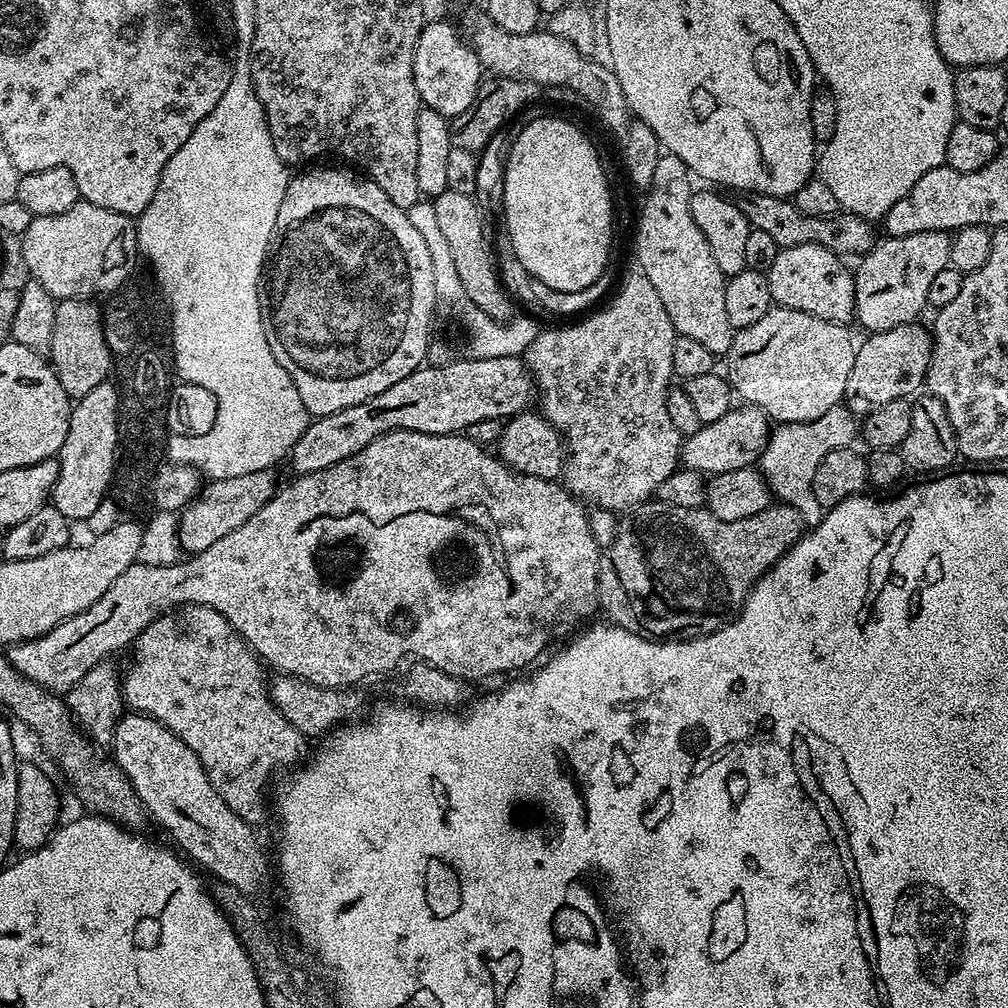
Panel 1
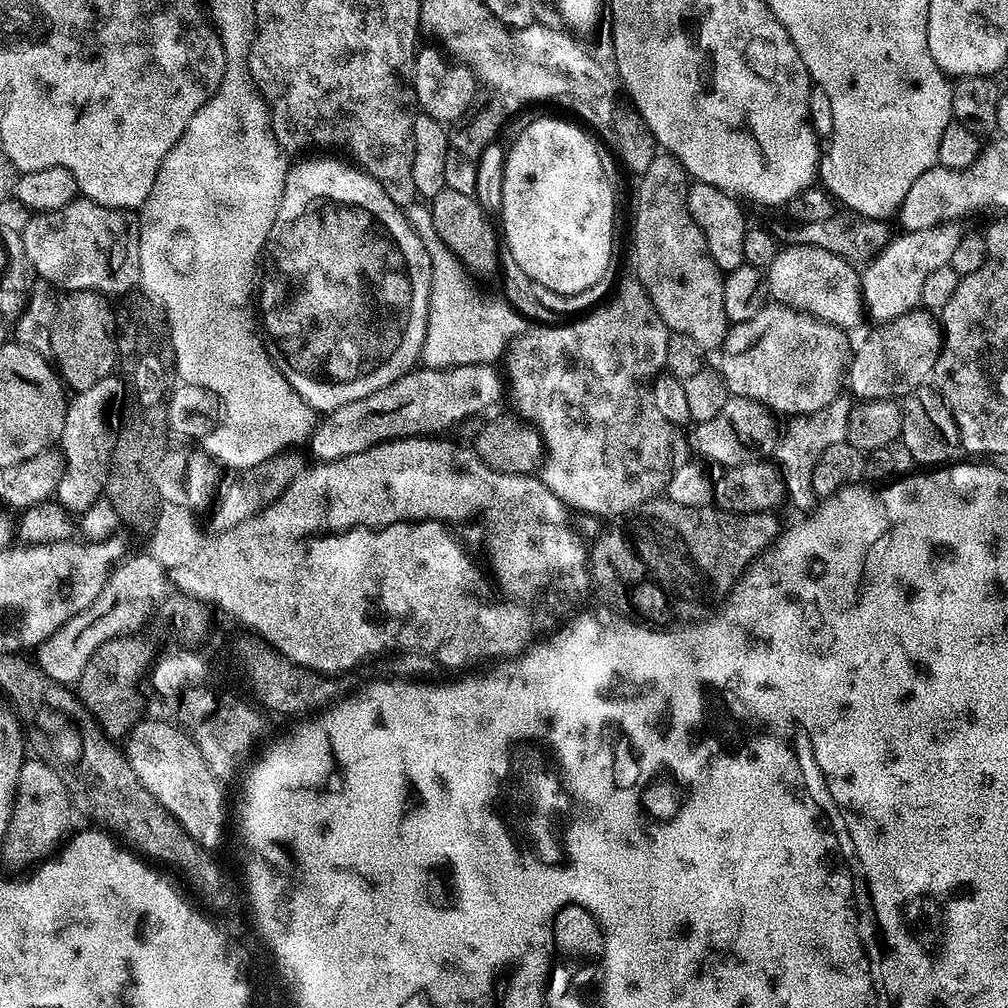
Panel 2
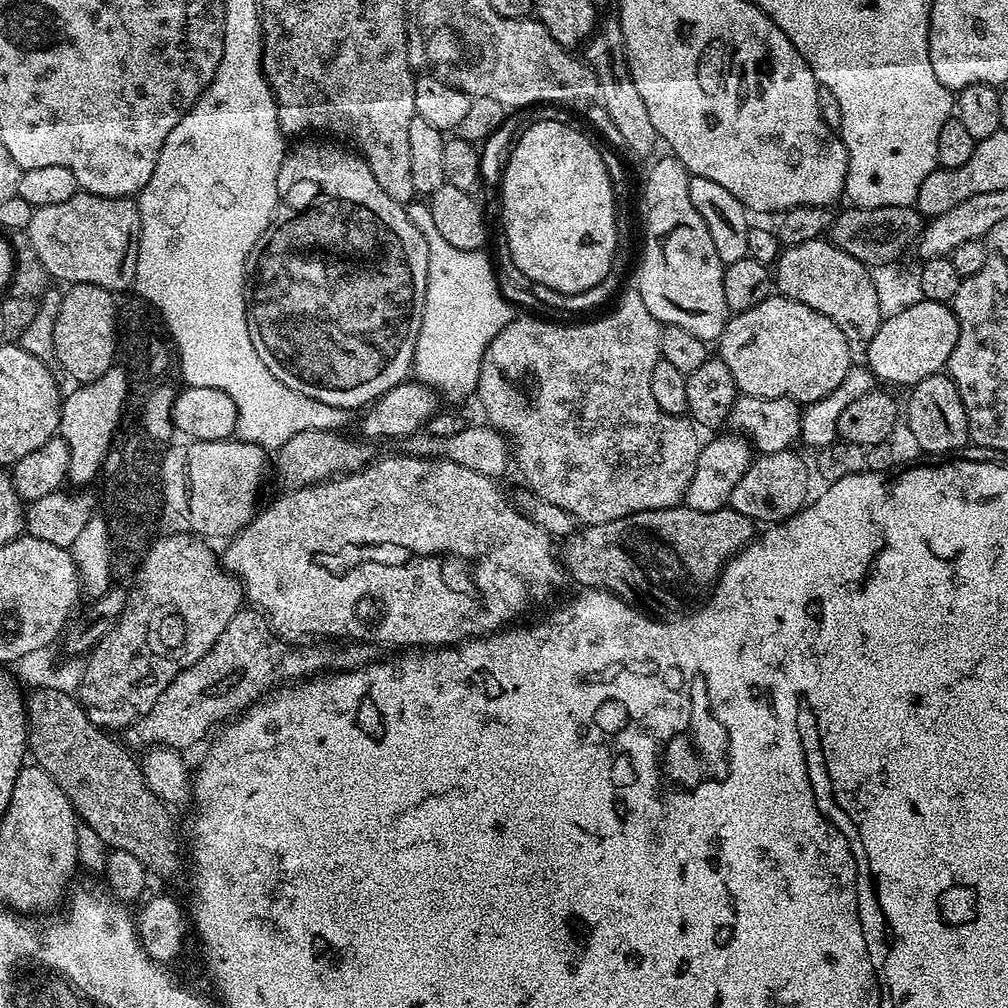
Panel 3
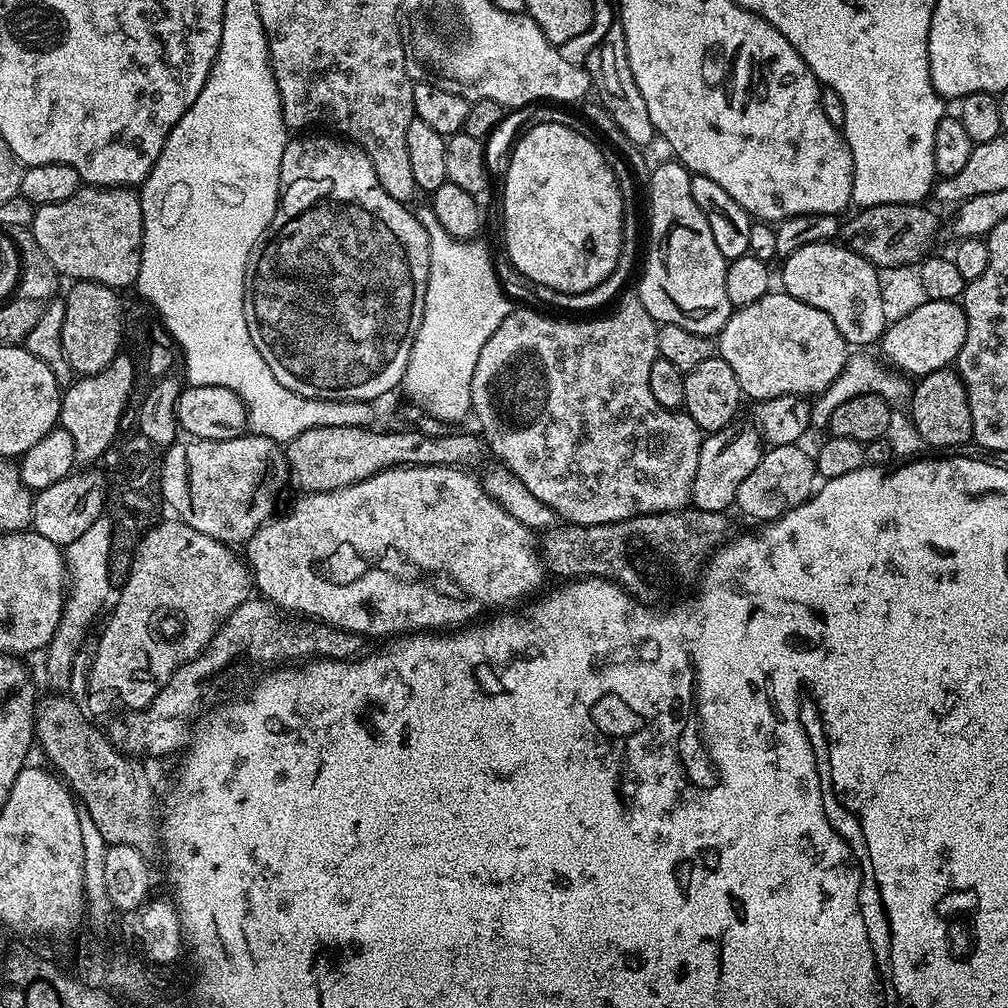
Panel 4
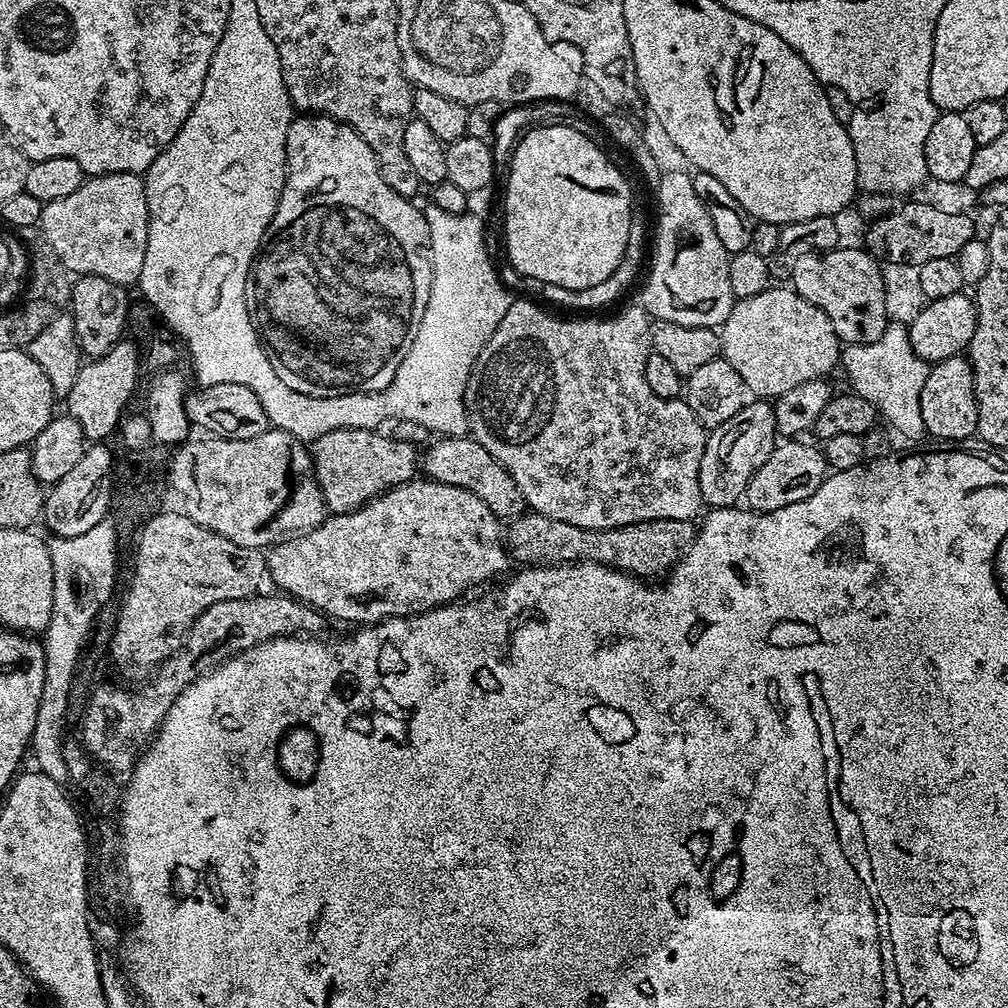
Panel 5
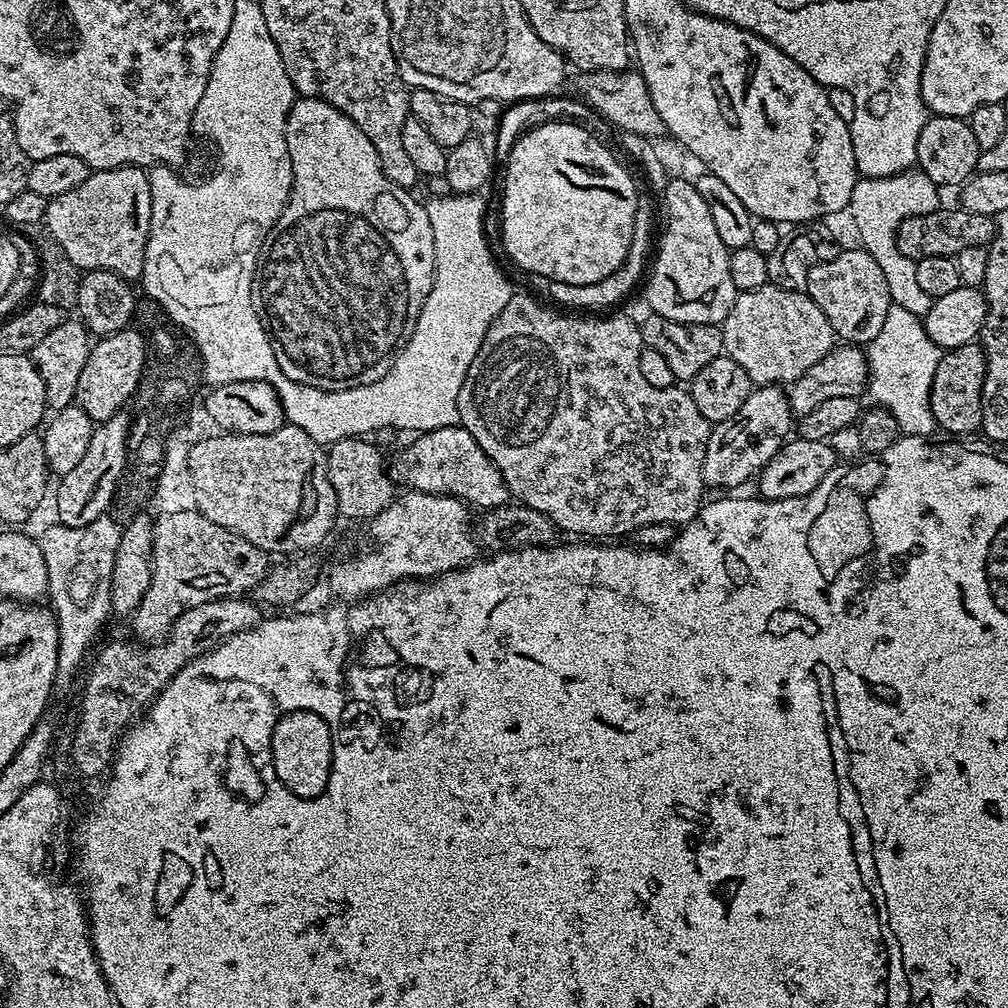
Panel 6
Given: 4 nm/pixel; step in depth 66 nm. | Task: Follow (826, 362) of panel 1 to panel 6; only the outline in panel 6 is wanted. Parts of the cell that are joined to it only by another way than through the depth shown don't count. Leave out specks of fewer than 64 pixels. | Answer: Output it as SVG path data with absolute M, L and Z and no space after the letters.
M771 282L736 297L723 325L724 350L751 378L753 385L791 385L814 362L822 362L834 347L834 333L826 314L803 291L780 288Z

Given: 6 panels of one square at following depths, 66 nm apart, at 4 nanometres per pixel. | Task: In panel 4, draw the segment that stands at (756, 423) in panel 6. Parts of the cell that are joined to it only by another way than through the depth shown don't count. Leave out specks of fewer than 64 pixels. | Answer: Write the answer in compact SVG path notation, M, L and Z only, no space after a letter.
M733 422L722 430L703 437L698 458L698 470L694 474L691 507L700 508L703 512L727 513L736 503L738 486L742 478L758 466L762 455L762 433L755 423L740 424Z

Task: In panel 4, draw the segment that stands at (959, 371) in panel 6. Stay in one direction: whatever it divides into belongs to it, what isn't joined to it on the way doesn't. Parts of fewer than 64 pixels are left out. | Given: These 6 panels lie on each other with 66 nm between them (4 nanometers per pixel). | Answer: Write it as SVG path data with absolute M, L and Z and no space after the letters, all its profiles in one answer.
M951 367L939 368L919 377L911 389L912 424L916 432L932 448L960 450L964 443L972 440L970 402L960 380L960 373Z

